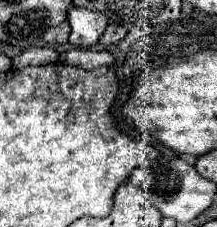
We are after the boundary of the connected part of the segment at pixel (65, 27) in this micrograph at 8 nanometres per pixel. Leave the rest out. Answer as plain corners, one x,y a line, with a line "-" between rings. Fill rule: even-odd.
62,21
60,25
50,27
50,29
46,31
44,39
54,45
54,43
66,43
66,41
68,41
68,35
70,35
70,23
68,23
68,21

